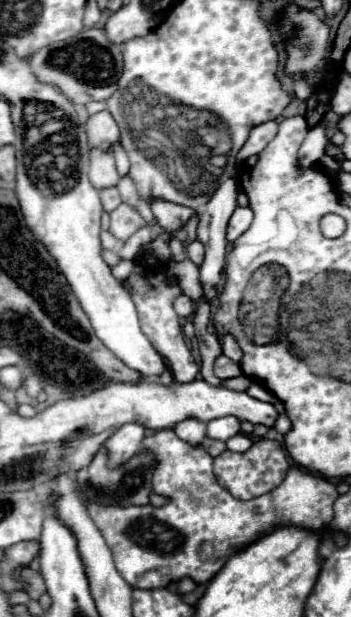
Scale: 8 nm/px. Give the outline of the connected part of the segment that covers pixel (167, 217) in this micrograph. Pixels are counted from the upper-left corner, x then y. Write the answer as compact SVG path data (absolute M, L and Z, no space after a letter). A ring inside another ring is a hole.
M153 199L149 203L155 219L159 221L159 225L167 231L167 233L173 233L177 227L181 227L183 223L189 221L189 217L193 215L193 211L185 205L177 205L177 203L171 203L171 201L165 201L165 199Z

